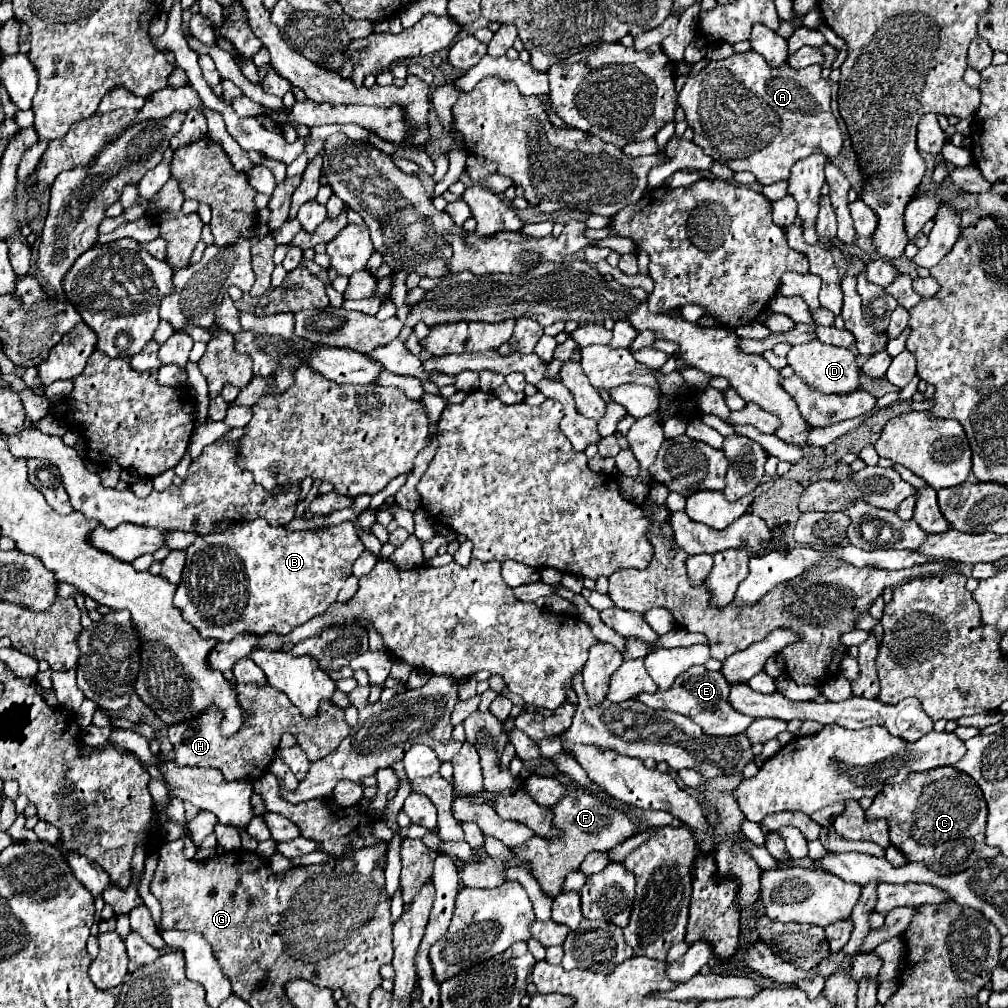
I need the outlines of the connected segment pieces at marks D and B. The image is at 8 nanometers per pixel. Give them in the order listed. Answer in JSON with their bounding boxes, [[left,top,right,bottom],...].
[[787,339,859,393],[175,519,363,641]]

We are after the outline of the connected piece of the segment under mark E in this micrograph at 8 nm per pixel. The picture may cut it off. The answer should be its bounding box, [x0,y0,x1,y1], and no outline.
[635,665,751,737]

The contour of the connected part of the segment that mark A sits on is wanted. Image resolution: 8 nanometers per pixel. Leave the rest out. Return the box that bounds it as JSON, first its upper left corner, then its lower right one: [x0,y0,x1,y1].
[679,53,843,185]

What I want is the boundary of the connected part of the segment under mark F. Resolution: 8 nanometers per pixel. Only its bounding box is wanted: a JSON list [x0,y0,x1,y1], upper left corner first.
[515,789,639,897]

